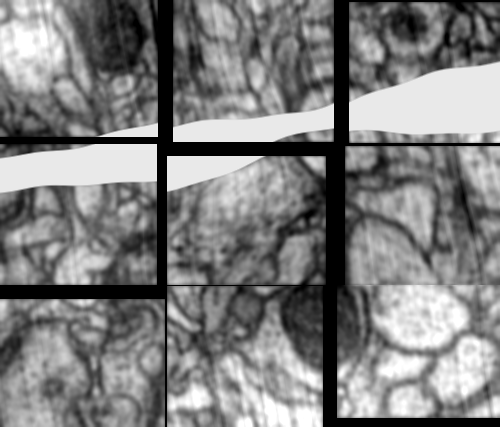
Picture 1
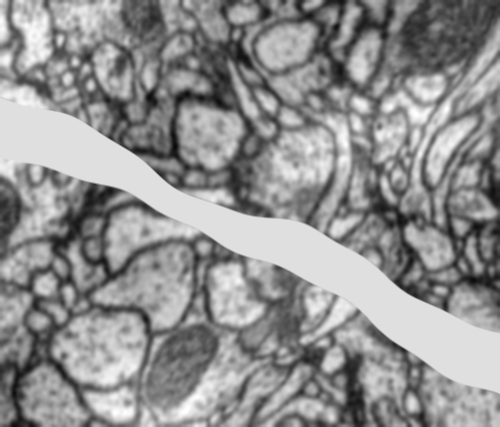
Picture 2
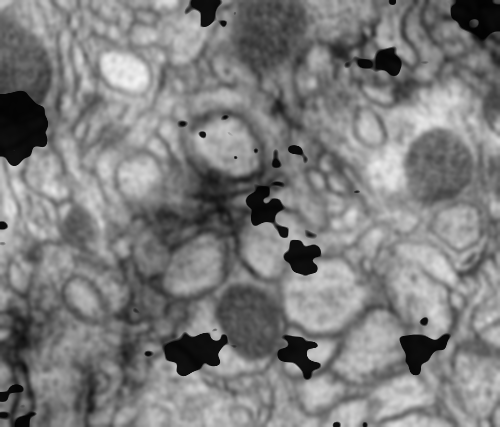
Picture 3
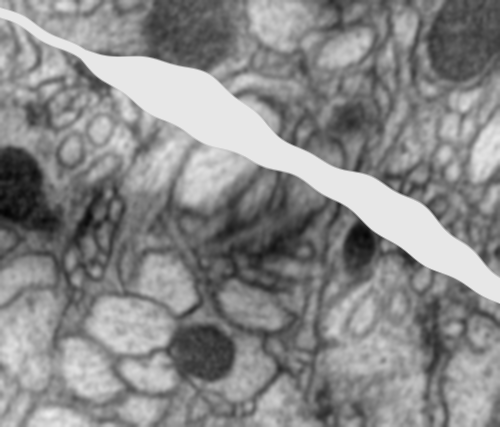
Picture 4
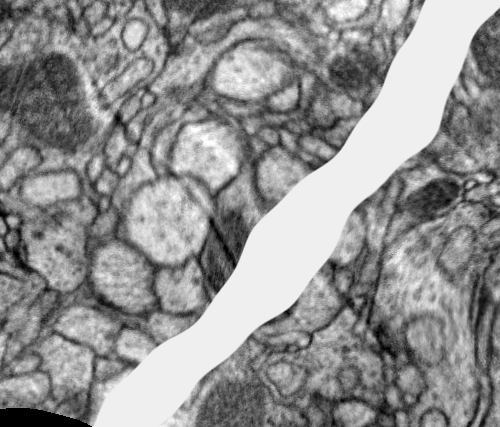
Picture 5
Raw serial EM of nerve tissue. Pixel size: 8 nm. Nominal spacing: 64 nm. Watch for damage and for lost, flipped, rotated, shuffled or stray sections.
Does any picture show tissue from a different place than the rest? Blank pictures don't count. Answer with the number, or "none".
none

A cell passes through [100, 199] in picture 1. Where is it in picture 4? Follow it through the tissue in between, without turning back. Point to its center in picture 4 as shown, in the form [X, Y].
[492, 145]

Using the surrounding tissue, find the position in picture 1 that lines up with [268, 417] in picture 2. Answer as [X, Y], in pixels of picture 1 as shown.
[227, 403]

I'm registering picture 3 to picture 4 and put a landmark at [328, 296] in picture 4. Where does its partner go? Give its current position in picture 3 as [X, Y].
[116, 268]

